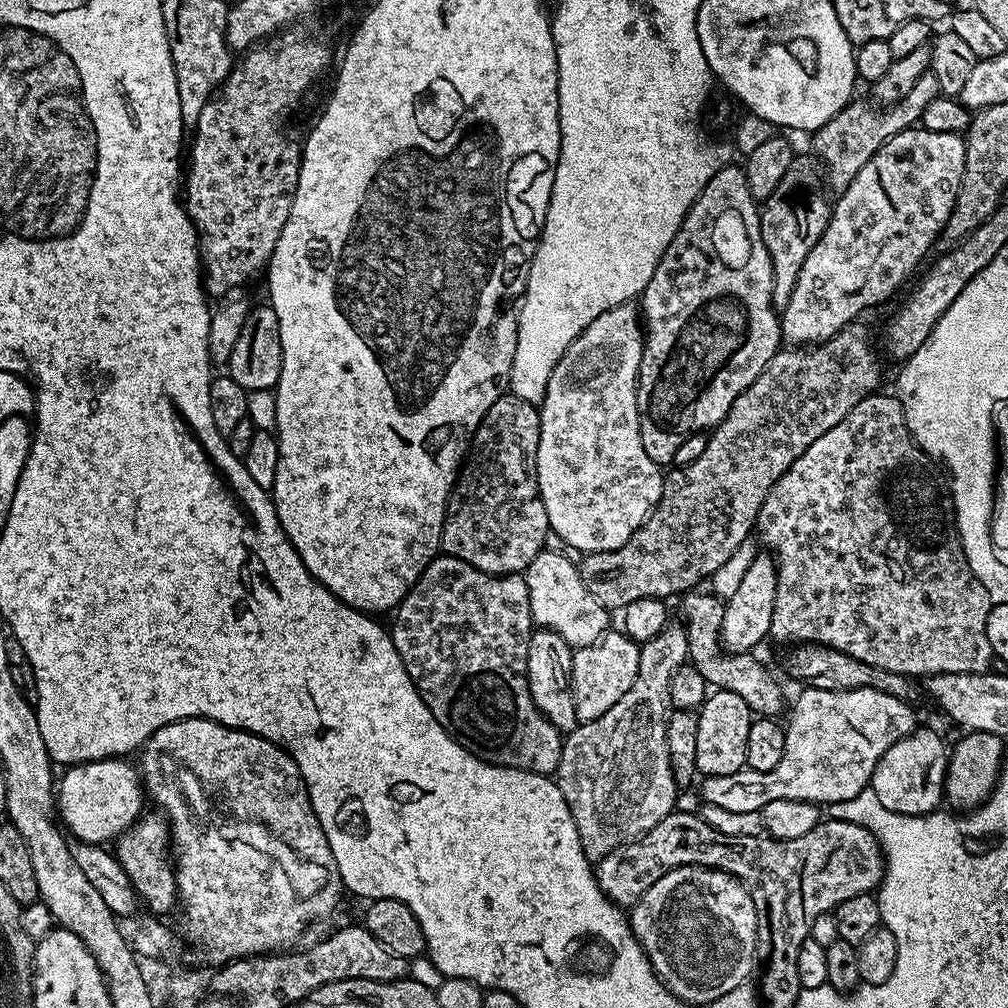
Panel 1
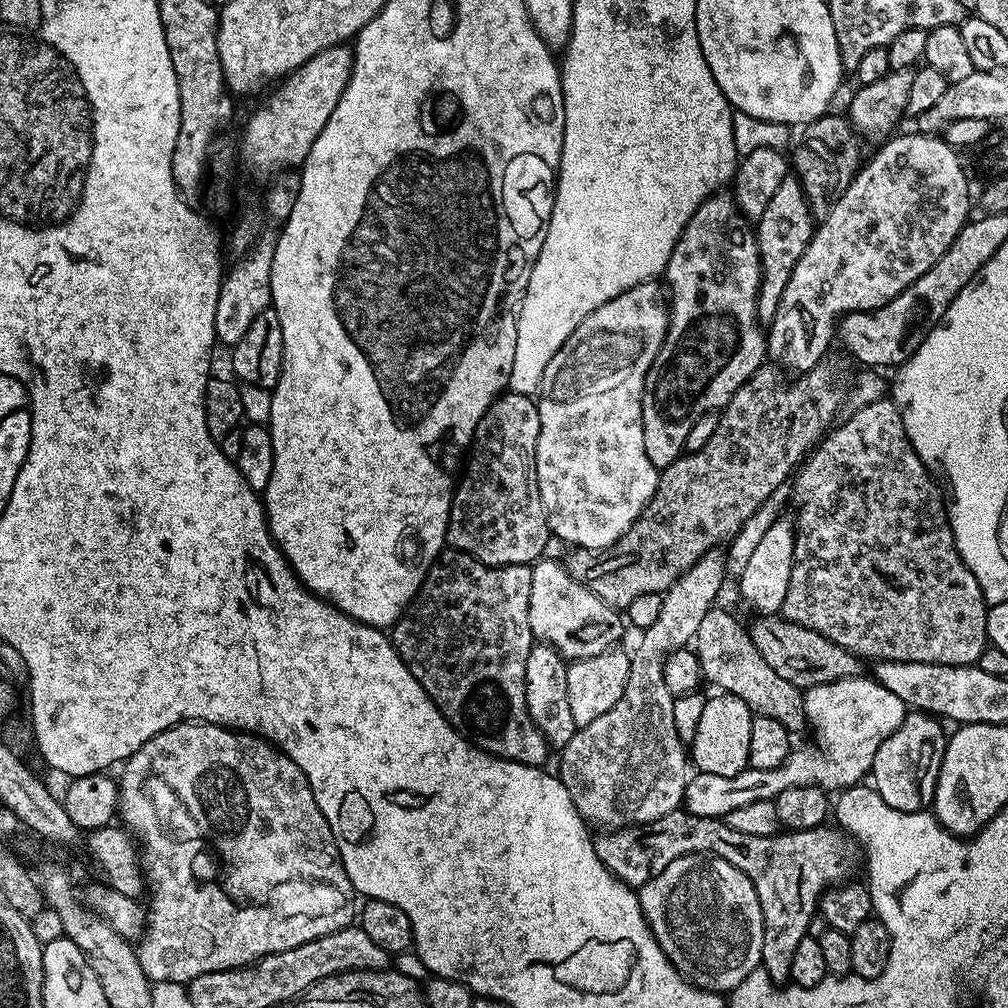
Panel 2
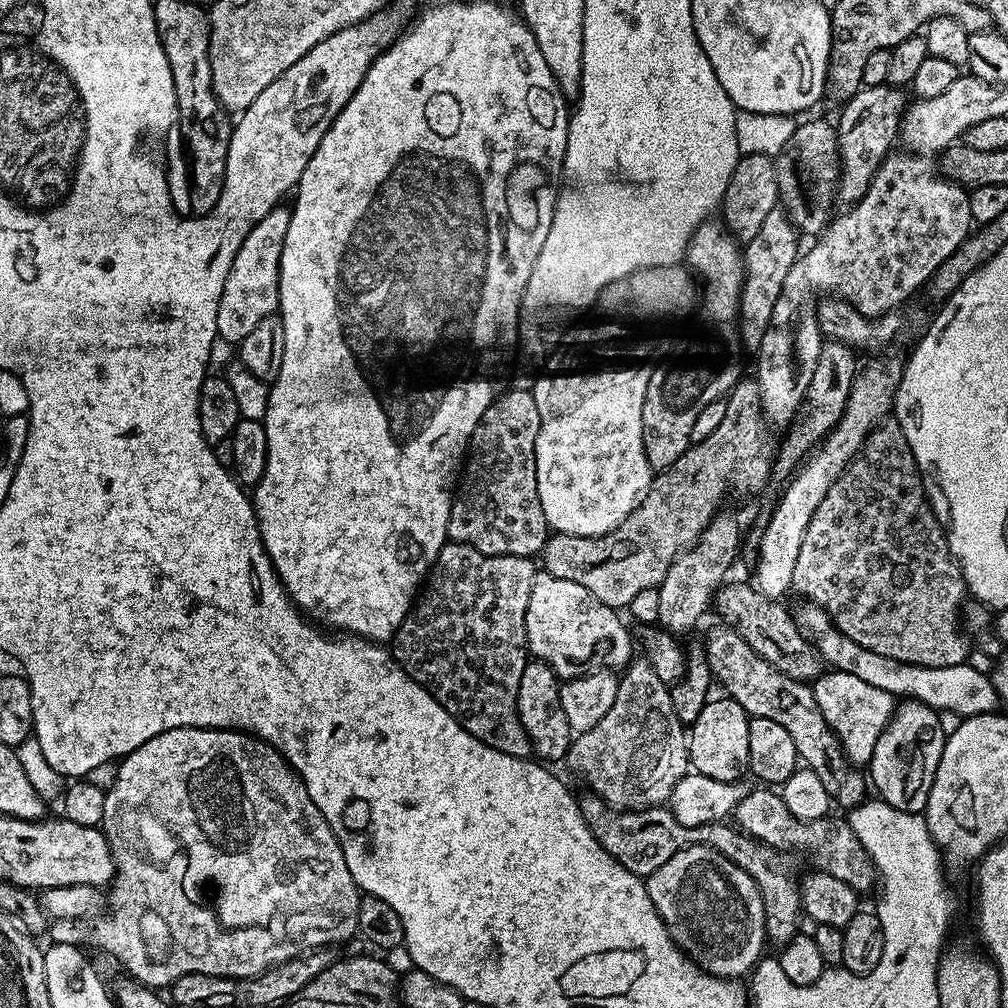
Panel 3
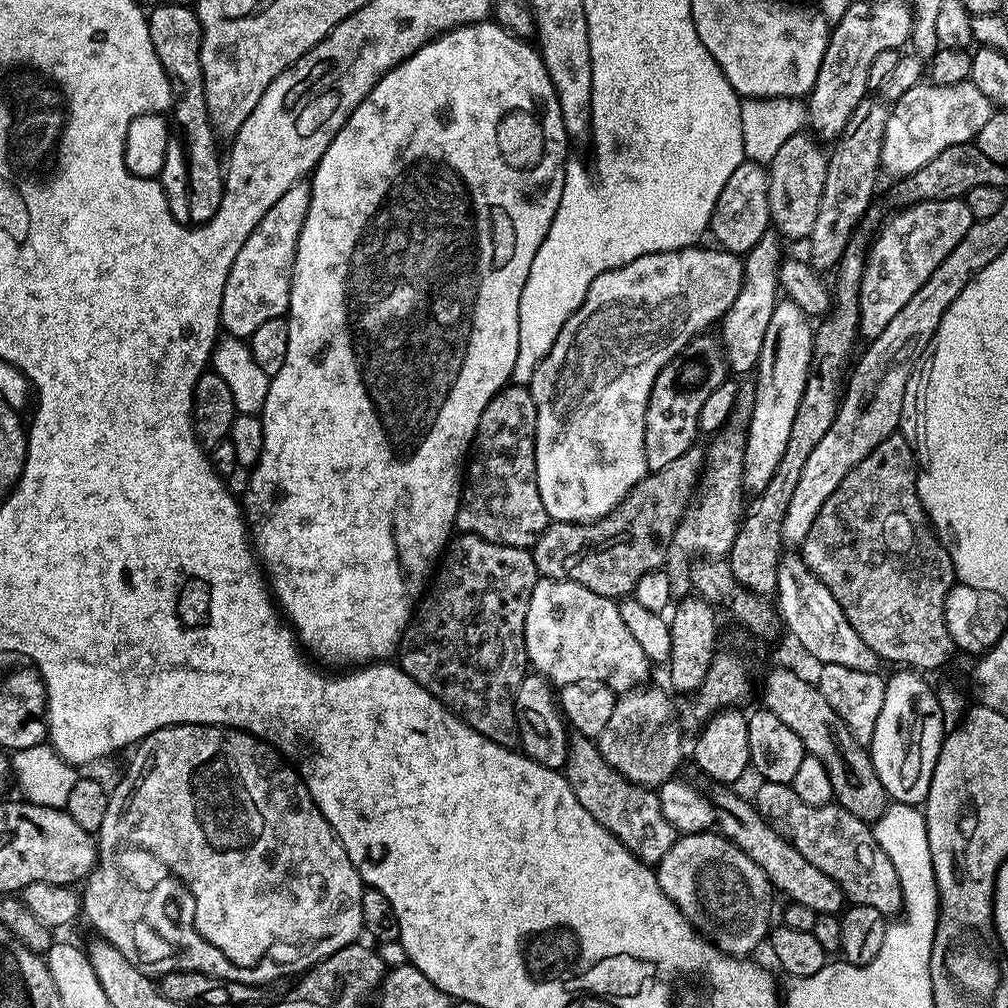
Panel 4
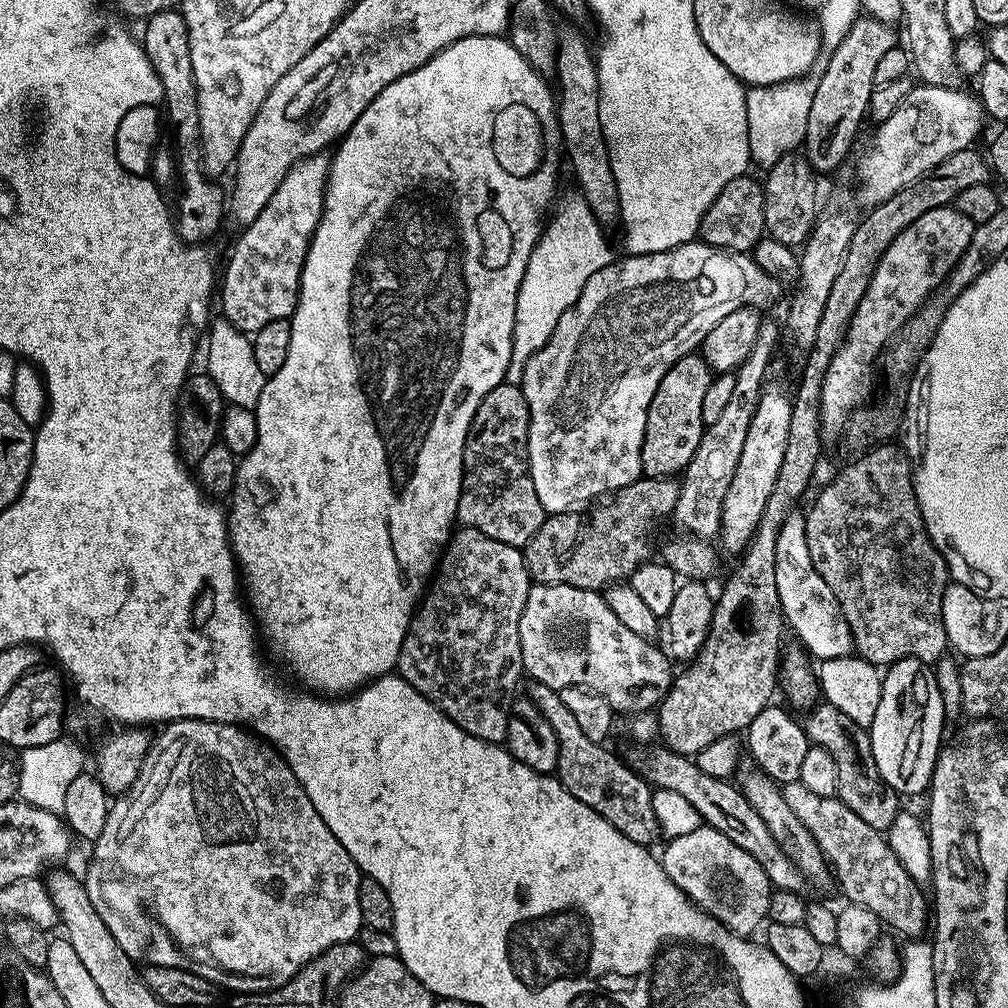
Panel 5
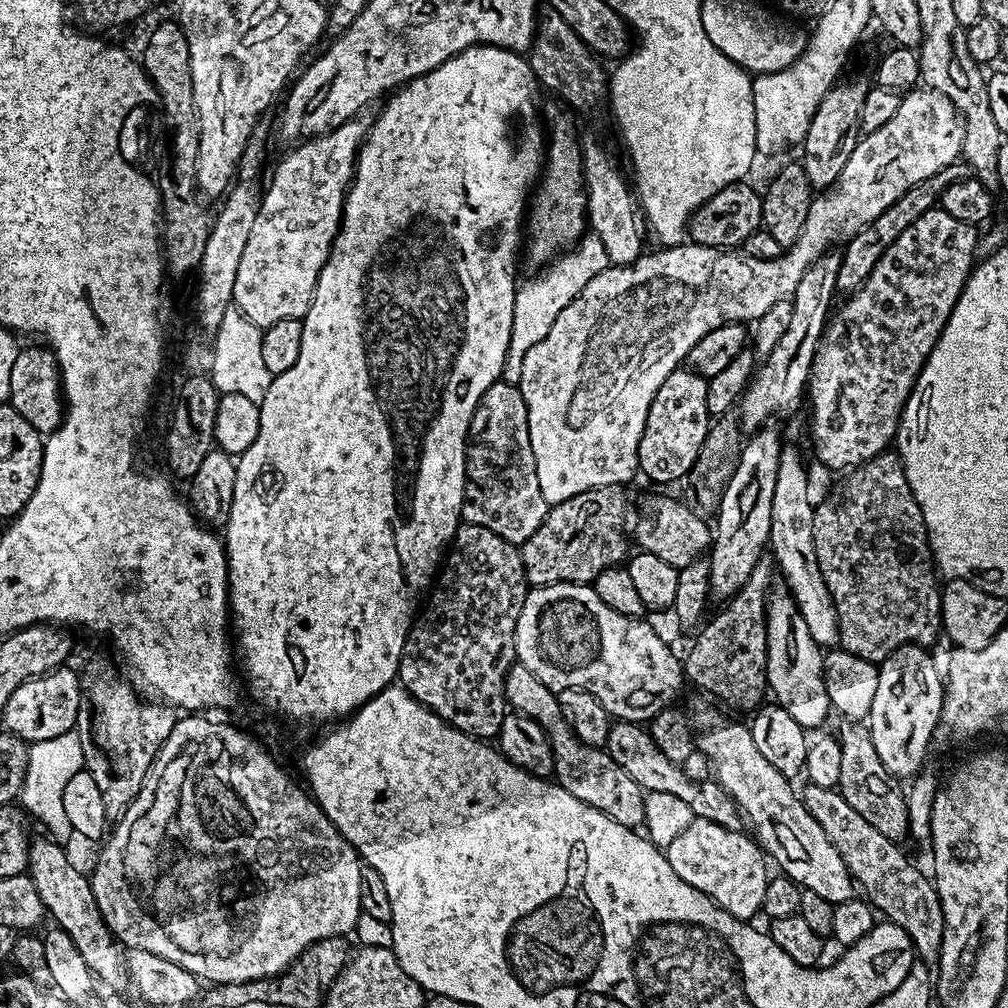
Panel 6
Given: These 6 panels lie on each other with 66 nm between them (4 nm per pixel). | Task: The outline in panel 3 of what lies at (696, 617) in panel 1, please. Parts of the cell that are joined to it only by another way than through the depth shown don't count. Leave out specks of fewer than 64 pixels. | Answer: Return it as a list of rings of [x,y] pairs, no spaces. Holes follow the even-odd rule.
[[[727,626],[712,628],[708,632],[708,665],[715,683],[725,688],[727,695],[738,706],[748,711],[749,717],[770,718],[778,722],[790,733],[790,739],[796,747],[797,757],[807,767],[812,768],[822,778],[822,786],[831,794],[833,801],[844,810],[851,810],[866,799],[866,776],[859,767],[850,766],[844,755],[840,739],[836,737],[826,718],[818,710],[811,687],[805,681],[795,680],[779,672],[770,662],[764,660],[740,637],[735,630]]]

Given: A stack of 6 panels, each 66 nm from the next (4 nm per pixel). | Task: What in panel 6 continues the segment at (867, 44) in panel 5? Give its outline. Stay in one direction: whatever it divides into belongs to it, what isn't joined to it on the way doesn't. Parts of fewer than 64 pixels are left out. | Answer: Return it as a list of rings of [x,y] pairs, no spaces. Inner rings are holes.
[[[845,80],[835,83],[822,98],[802,143],[802,163],[806,170],[806,178],[816,190],[829,188],[838,178],[838,174],[842,174],[846,161],[850,159],[850,154],[854,154],[854,146],[862,135],[860,111],[869,85],[860,80],[848,80],[845,84],[844,82]]]

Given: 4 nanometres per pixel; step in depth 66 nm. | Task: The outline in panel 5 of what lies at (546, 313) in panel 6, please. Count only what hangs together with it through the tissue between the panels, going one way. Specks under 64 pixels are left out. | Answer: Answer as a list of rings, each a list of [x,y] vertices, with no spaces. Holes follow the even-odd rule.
[[[575,199],[566,201],[560,213],[547,221],[540,233],[540,241],[530,254],[530,262],[518,290],[507,383],[520,383],[526,362],[530,362],[530,358],[534,358],[534,354],[546,346],[550,334],[554,334],[554,326],[558,326],[558,318],[562,318],[562,314],[566,314],[566,310],[578,302],[578,294],[582,294],[582,286],[590,282],[590,274],[602,270],[602,266],[612,263],[614,259],[600,221],[585,200]]]

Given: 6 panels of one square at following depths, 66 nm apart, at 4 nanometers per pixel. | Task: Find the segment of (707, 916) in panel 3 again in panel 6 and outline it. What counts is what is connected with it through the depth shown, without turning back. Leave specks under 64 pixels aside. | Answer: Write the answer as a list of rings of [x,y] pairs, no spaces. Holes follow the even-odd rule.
[[[693,818],[690,826],[686,826],[686,830],[682,830],[674,842],[670,842],[666,855],[674,874],[678,874],[682,882],[694,886],[694,890],[702,890],[702,894],[709,896],[718,907],[725,908],[734,918],[748,922],[753,919],[751,916],[755,912],[759,913],[763,909],[766,886],[770,879],[770,864],[764,849],[745,831],[726,830],[726,826],[718,826],[718,822]]]

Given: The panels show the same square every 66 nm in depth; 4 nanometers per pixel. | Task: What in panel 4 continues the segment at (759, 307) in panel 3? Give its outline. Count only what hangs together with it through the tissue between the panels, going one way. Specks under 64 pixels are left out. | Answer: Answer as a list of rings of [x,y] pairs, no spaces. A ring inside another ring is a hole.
[[[769,230],[762,234],[762,238],[743,257],[744,261],[744,285],[730,310],[719,321],[719,339],[722,341],[724,355],[727,359],[729,369],[733,373],[751,373],[756,365],[760,363],[762,354],[762,342],[766,342],[766,330],[770,326],[770,314],[774,314],[778,303],[780,286],[780,252],[782,240],[775,231]]]

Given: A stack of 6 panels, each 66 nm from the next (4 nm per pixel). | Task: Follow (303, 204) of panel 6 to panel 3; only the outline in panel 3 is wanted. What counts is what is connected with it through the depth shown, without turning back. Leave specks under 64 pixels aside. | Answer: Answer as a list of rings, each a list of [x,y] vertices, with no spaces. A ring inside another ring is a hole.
[[[278,206],[262,218],[246,234],[238,254],[234,254],[234,266],[230,266],[230,274],[226,278],[226,286],[222,290],[222,298],[218,302],[218,318],[216,319],[216,335],[232,346],[239,346],[262,322],[262,318],[273,315],[280,306],[280,259],[282,258],[282,242],[286,238],[286,230],[290,230],[291,211],[287,207]]]

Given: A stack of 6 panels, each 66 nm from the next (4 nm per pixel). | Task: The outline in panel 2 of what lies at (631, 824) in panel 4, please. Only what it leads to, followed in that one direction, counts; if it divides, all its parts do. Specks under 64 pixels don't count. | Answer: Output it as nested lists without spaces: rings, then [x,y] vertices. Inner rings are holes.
[[[677,810],[658,818],[649,824],[618,828],[605,831],[595,837],[596,853],[600,861],[625,884],[639,890],[650,878],[654,878],[670,862],[679,856],[694,856],[711,854],[721,856],[730,866],[738,866],[754,882],[754,890],[758,894],[758,902],[762,906],[764,919],[764,937],[762,938],[762,954],[760,962],[763,968],[777,982],[788,980],[790,961],[794,959],[794,950],[798,942],[808,935],[808,927],[813,916],[817,915],[821,896],[829,888],[835,888],[851,881],[856,867],[862,864],[862,849],[847,832],[839,827],[821,826],[818,828],[801,828],[799,830],[784,830],[775,836],[759,836],[758,834],[742,834],[742,830],[734,830],[725,824],[723,819],[714,816],[695,816],[687,810]]]

